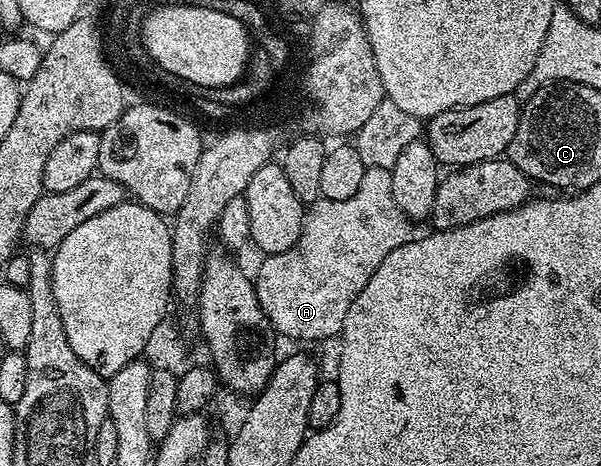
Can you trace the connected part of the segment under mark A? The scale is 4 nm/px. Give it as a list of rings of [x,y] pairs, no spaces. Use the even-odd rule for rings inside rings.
[[[383,167],[367,168],[355,196],[350,196],[347,200],[327,200],[320,197],[317,201],[308,203],[299,240],[295,240],[295,244],[291,244],[287,252],[264,255],[260,259],[261,267],[255,273],[259,304],[269,317],[274,331],[282,339],[336,339],[347,320],[351,304],[355,304],[355,296],[359,296],[359,292],[367,288],[367,280],[375,276],[375,268],[379,268],[379,264],[383,264],[383,260],[387,260],[387,256],[391,256],[395,248],[411,241],[415,234],[413,227],[414,223],[396,204],[391,192],[390,171]]]

